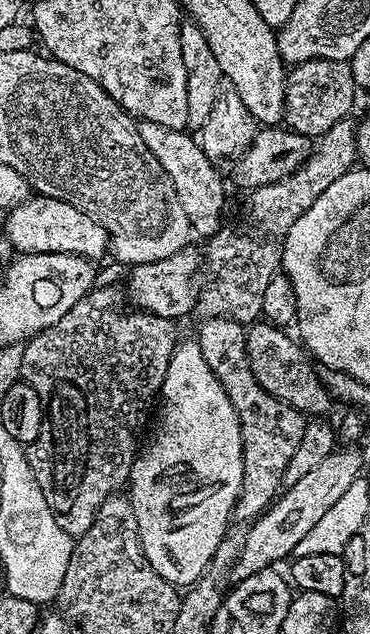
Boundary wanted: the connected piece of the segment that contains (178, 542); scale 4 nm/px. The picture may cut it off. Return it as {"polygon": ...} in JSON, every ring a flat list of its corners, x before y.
{"polygon":[[180,340,176,344,173,355,169,359,169,367,165,371,165,379,161,390,161,404,158,409,159,422,156,423,155,430,151,433,151,438,148,441,146,438,145,444,135,454,135,462,131,468,131,476,129,478,129,490,131,489,129,500,133,507,133,515,137,515,137,531,141,539,143,554,145,559,149,559,153,571,157,571,157,575,161,575,161,579,165,579,171,585,190,587,205,573,207,565,213,559,217,545,221,543,223,537,229,532,227,524,232,524,235,500,239,498,241,483,243,482,243,444,241,443,241,427,237,419,237,411,233,411,233,403,229,403,229,395,225,395,225,387,221,387,221,383,217,383,217,375,213,375,213,371,209,371,209,363,205,363,205,355,201,355,201,347,198,340]]}

